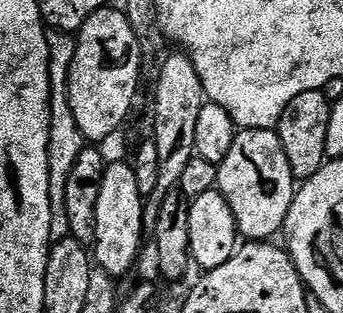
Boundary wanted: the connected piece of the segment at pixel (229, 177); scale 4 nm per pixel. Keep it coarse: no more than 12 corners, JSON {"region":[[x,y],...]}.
{"region":[[237,135],[216,172],[238,233],[284,229],[295,179],[279,141]]}

